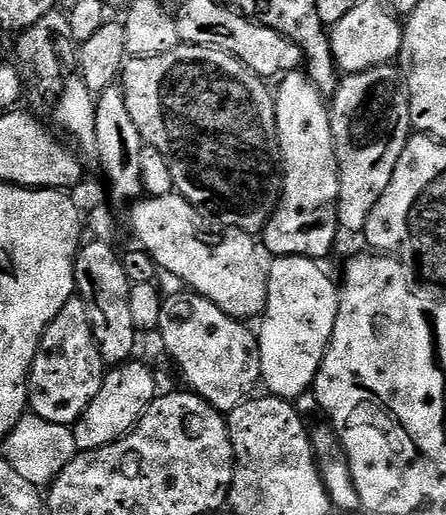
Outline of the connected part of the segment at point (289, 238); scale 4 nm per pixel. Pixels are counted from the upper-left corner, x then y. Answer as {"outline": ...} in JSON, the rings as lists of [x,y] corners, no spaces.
{"outline":[[[305,70],[288,71],[281,76],[282,83],[276,87],[274,108],[278,126],[278,148],[282,154],[282,197],[278,208],[268,221],[260,239],[266,242],[271,256],[303,255],[309,259],[325,260],[325,255],[334,247],[334,238],[340,235],[338,225],[338,162],[334,152],[334,138],[330,124],[330,107],[327,100],[316,89],[316,85],[306,75]]]}

